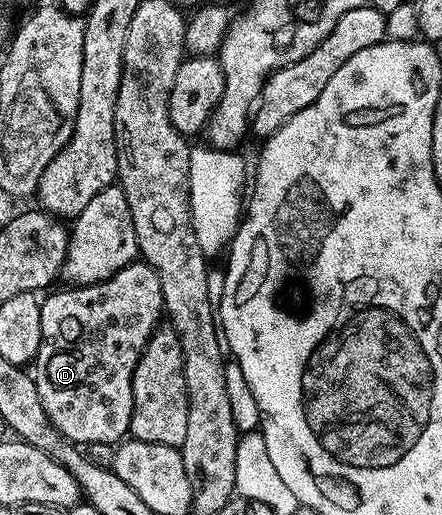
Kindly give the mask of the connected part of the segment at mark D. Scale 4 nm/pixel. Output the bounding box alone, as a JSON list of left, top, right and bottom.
[32,260,164,447]

